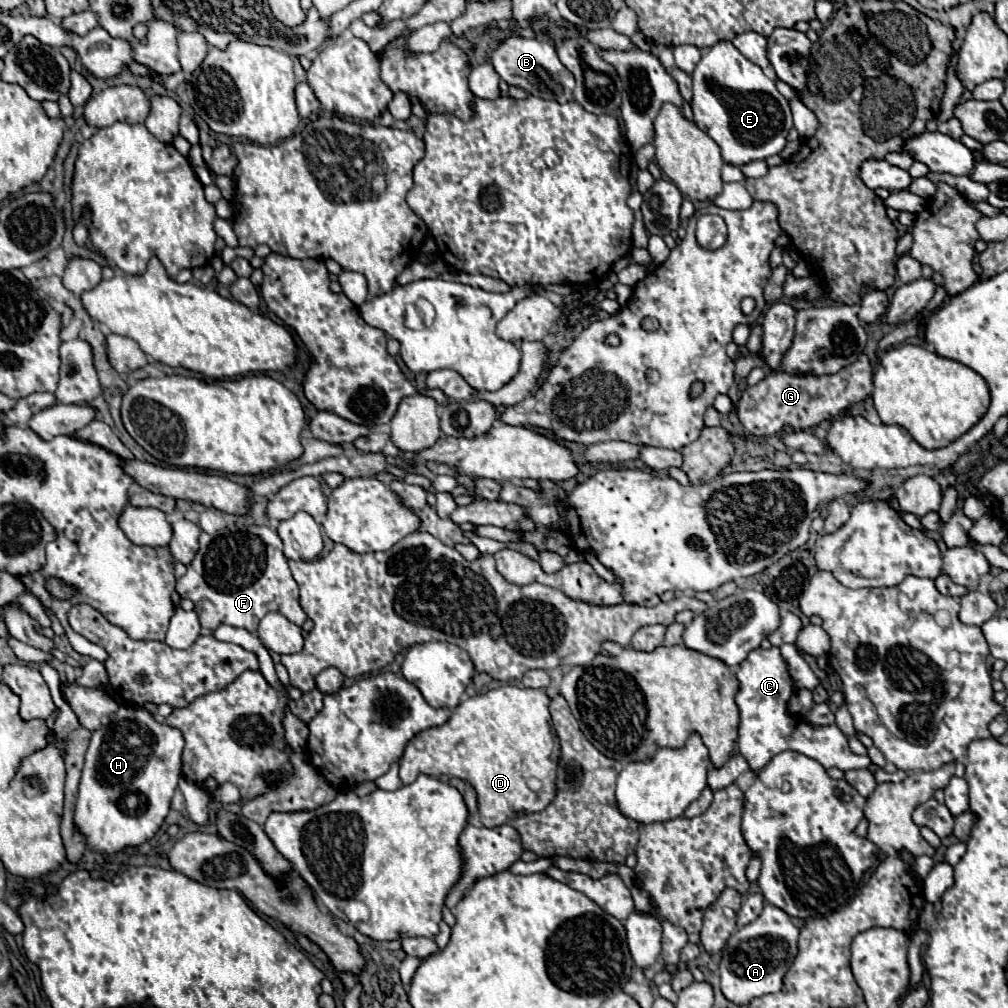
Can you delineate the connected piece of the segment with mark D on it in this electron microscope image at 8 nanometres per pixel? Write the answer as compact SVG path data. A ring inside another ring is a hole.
M501 686L489 690L479 696L471 696L467 702L461 702L451 718L437 728L423 730L415 738L409 740L403 752L403 766L399 760L399 776L401 782L407 786L411 784L417 774L427 776L451 776L469 782L477 792L479 802L479 816L483 826L495 828L501 824L509 824L519 814L541 812L555 796L555 772L559 762L559 738L555 728L551 726L549 702L545 690L531 690L531 688L517 688L517 686ZM527 780L537 780L541 788L531 788Z

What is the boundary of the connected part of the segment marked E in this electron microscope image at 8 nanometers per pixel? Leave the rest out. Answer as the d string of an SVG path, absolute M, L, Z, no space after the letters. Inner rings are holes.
M729 42L711 46L695 66L691 108L697 126L721 146L723 160L739 168L753 160L781 154L793 128L789 102L781 96L775 82Z

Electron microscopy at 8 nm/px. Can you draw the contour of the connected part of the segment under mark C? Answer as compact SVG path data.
M755 648L737 668L737 680L739 680L739 692L737 692L737 706L743 720L743 726L739 726L739 740L737 748L741 756L745 756L749 768L753 772L761 772L765 764L773 756L785 750L799 752L803 756L809 756L823 764L827 770L837 766L839 770L855 770L855 768L869 768L871 760L869 756L853 754L849 748L849 738L837 728L837 724L813 728L809 722L805 722L803 716L793 716L787 708L787 702L791 698L793 680L787 668L787 662L783 660L779 648Z

